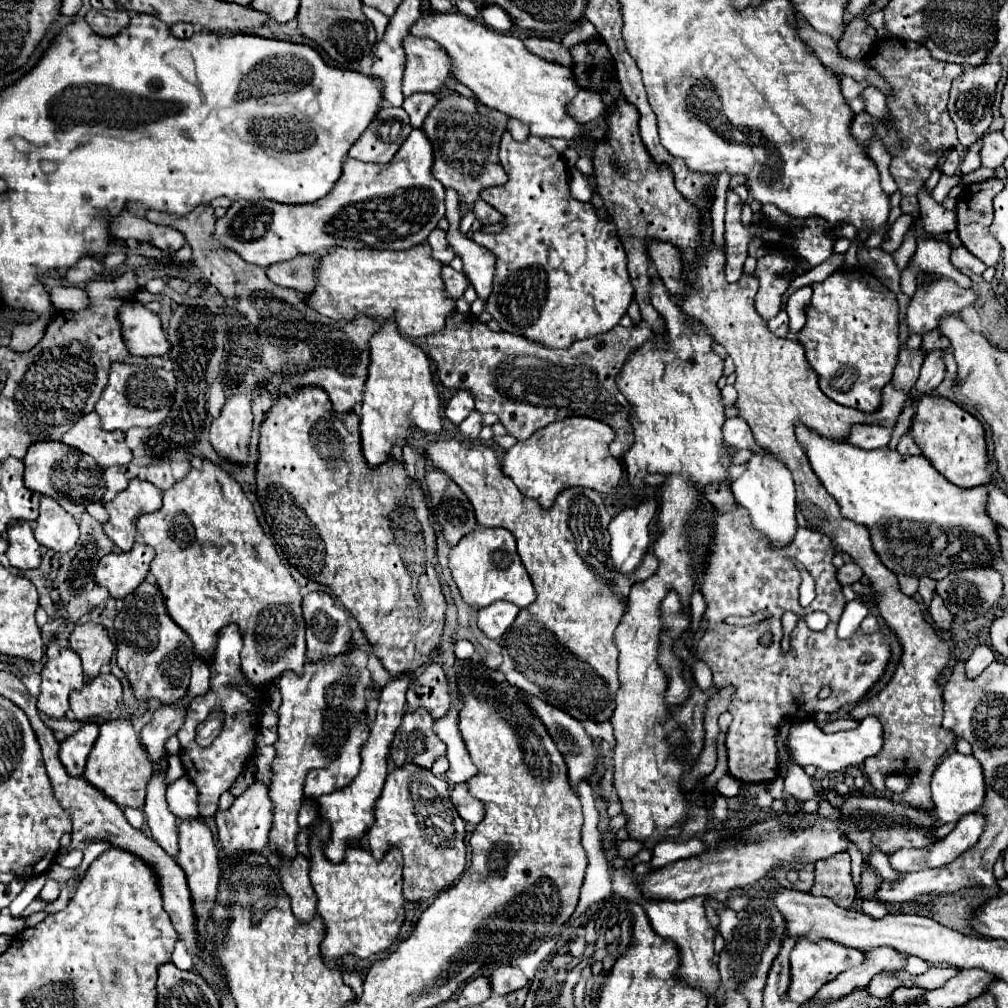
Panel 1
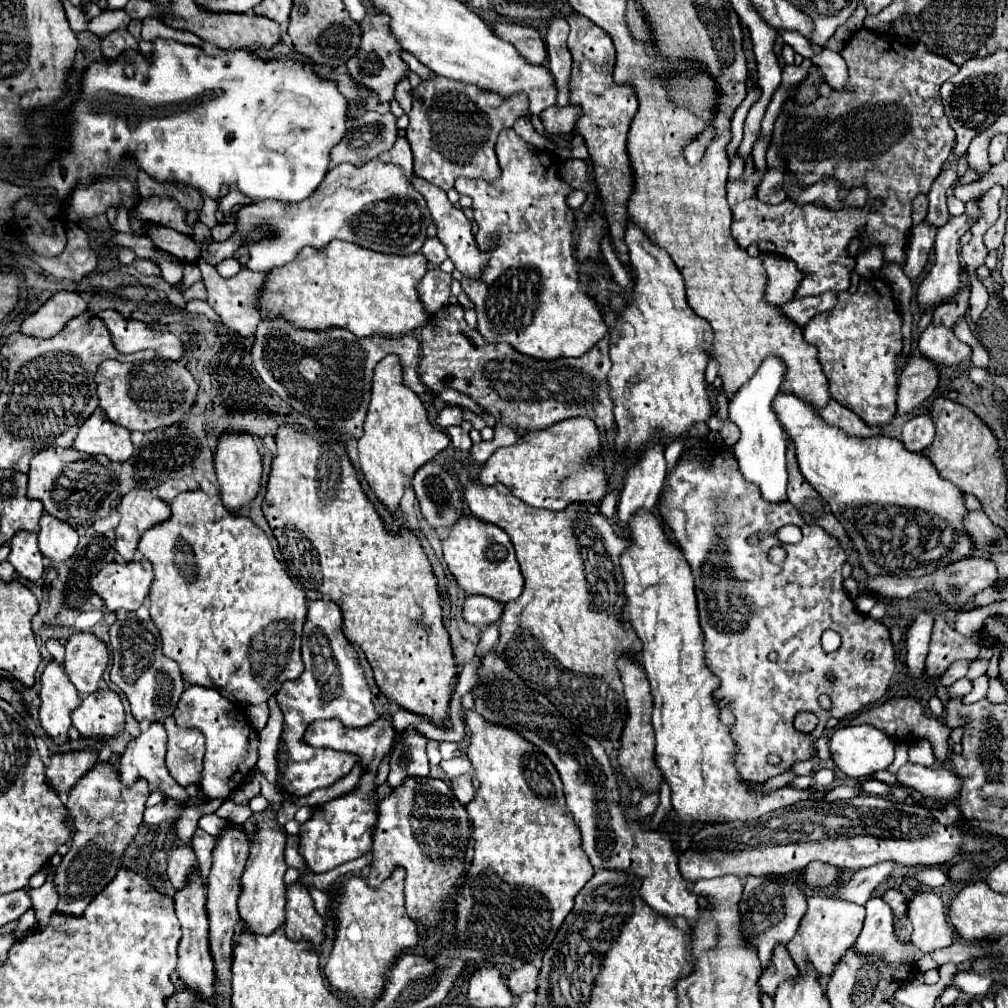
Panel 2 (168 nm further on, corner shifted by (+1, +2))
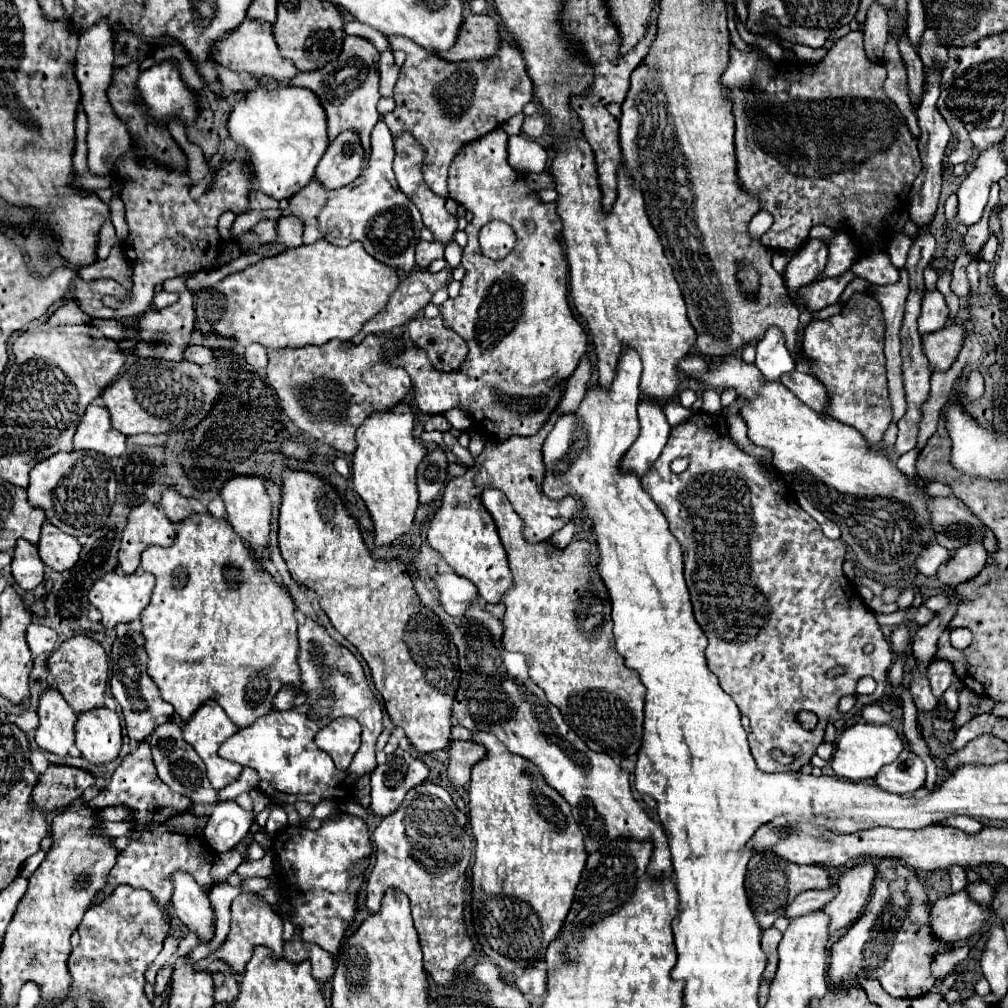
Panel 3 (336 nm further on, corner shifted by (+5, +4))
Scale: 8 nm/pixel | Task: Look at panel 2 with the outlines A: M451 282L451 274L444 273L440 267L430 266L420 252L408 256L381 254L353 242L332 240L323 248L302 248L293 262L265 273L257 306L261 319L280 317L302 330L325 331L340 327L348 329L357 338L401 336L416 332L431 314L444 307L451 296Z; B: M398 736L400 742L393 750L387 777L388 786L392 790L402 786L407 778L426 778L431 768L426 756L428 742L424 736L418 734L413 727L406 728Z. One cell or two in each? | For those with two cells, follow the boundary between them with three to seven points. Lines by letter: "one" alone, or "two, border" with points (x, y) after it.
A: two, border (430, 266), (416, 285), (419, 302), (428, 317)
B: one

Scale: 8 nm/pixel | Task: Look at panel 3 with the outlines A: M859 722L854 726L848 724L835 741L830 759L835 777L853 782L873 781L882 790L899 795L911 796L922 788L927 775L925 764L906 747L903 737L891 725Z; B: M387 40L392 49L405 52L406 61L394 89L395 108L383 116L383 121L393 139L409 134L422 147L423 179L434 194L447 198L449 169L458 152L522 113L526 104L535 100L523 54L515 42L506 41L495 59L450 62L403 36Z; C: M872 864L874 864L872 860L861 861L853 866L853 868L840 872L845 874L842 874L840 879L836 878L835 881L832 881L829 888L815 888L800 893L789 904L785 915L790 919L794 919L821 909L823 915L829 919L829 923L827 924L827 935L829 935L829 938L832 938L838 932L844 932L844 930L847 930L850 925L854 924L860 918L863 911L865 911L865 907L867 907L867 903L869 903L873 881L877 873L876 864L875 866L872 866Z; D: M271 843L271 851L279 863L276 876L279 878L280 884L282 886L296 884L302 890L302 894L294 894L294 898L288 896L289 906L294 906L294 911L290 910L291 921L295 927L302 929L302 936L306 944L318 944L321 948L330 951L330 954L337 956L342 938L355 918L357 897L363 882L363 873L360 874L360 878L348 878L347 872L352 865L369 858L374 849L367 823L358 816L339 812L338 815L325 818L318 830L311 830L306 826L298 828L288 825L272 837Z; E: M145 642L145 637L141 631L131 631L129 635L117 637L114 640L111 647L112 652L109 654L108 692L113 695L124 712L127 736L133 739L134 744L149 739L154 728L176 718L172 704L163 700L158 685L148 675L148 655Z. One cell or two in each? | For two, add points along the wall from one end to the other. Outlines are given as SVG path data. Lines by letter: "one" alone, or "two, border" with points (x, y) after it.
A: two, border (905, 746), (895, 759), (887, 763), (876, 774), (873, 781)
B: one
C: two, border (836, 881), (837, 894), (821, 909)
D: one
E: one

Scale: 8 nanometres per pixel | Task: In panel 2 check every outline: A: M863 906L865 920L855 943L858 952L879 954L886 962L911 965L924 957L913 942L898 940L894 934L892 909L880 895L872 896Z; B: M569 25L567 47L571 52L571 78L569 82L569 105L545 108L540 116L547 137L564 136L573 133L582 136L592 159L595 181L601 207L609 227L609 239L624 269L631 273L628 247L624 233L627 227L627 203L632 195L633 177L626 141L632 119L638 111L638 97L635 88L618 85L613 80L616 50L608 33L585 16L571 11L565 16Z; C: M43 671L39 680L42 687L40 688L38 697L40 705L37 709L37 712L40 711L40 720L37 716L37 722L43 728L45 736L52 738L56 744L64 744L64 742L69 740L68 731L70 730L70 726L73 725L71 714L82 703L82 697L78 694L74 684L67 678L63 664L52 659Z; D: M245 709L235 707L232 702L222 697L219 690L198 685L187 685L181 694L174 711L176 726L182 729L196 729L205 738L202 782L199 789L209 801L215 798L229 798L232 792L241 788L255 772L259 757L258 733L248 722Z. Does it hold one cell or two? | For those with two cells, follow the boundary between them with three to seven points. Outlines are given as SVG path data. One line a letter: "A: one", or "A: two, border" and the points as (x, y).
A: one
B: two, border (569, 105), (573, 104), (579, 109), (579, 114), (573, 125), (573, 132)
C: one
D: one

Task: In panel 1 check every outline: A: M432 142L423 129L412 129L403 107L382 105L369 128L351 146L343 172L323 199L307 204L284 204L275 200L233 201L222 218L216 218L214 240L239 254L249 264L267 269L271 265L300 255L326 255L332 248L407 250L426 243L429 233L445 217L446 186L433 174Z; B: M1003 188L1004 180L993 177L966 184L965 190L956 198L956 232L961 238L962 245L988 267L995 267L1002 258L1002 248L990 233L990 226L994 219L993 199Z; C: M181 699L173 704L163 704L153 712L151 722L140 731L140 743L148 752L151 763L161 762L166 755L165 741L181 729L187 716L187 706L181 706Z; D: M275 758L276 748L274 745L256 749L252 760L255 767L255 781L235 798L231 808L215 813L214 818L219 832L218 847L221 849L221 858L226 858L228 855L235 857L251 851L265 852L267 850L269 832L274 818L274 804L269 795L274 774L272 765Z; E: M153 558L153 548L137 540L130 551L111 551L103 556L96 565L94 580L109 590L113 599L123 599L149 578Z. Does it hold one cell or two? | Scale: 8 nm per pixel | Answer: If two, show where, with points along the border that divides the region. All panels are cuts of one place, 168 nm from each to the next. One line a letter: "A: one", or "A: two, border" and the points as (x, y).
A: two, border (413, 129), (389, 161), (369, 162), (348, 157)
B: one
C: one
D: one
E: one

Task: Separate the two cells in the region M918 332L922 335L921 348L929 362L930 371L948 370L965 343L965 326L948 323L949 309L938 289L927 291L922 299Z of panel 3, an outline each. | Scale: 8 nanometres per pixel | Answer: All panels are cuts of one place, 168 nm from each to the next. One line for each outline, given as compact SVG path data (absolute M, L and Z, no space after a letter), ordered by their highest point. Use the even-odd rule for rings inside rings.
M938 289L927 291L922 302L920 317L917 321L919 334L929 335L945 328L949 321L949 309L944 295Z
M948 323L941 331L922 335L921 348L929 362L930 371L948 370L965 343L965 326Z

